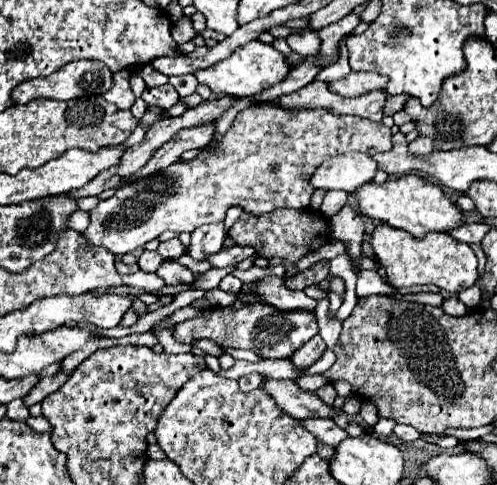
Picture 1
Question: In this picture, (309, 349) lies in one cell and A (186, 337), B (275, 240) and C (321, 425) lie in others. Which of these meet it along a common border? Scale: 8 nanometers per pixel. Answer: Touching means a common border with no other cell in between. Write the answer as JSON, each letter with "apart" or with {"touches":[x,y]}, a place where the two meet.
{"A":{"touches":[303,343]},"B":"apart","C":"apart"}

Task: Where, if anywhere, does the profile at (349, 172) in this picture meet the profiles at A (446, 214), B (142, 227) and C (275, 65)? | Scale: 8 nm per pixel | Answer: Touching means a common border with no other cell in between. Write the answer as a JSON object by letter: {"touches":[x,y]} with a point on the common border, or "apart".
{"A":{"touches":[361,185]},"B":{"touches":[332,157]},"C":"apart"}

